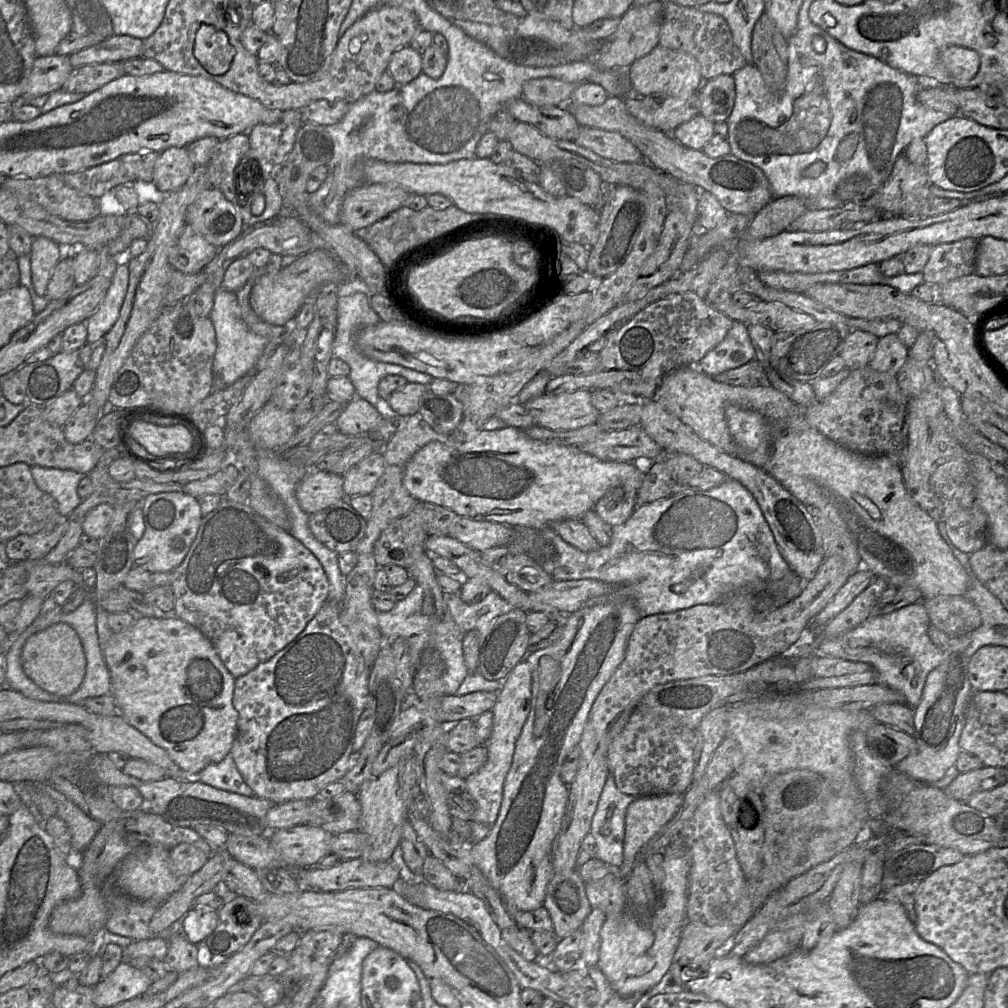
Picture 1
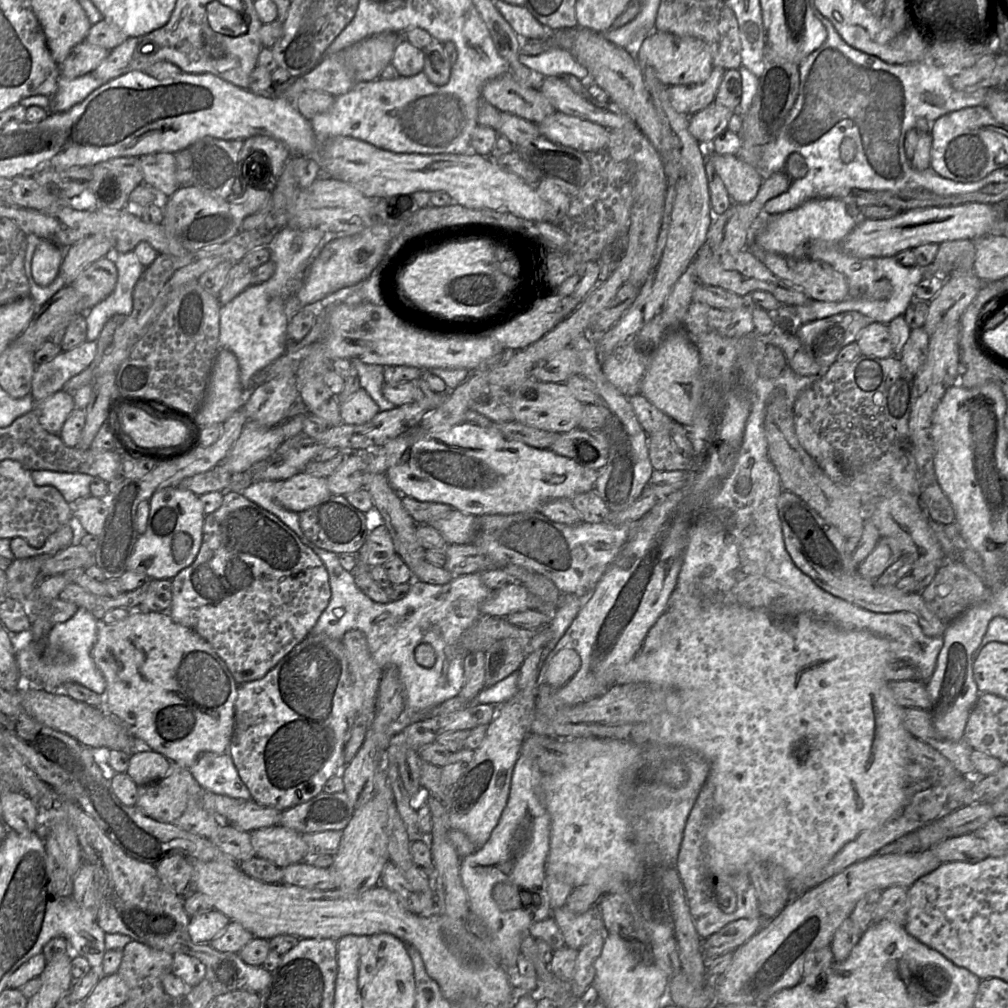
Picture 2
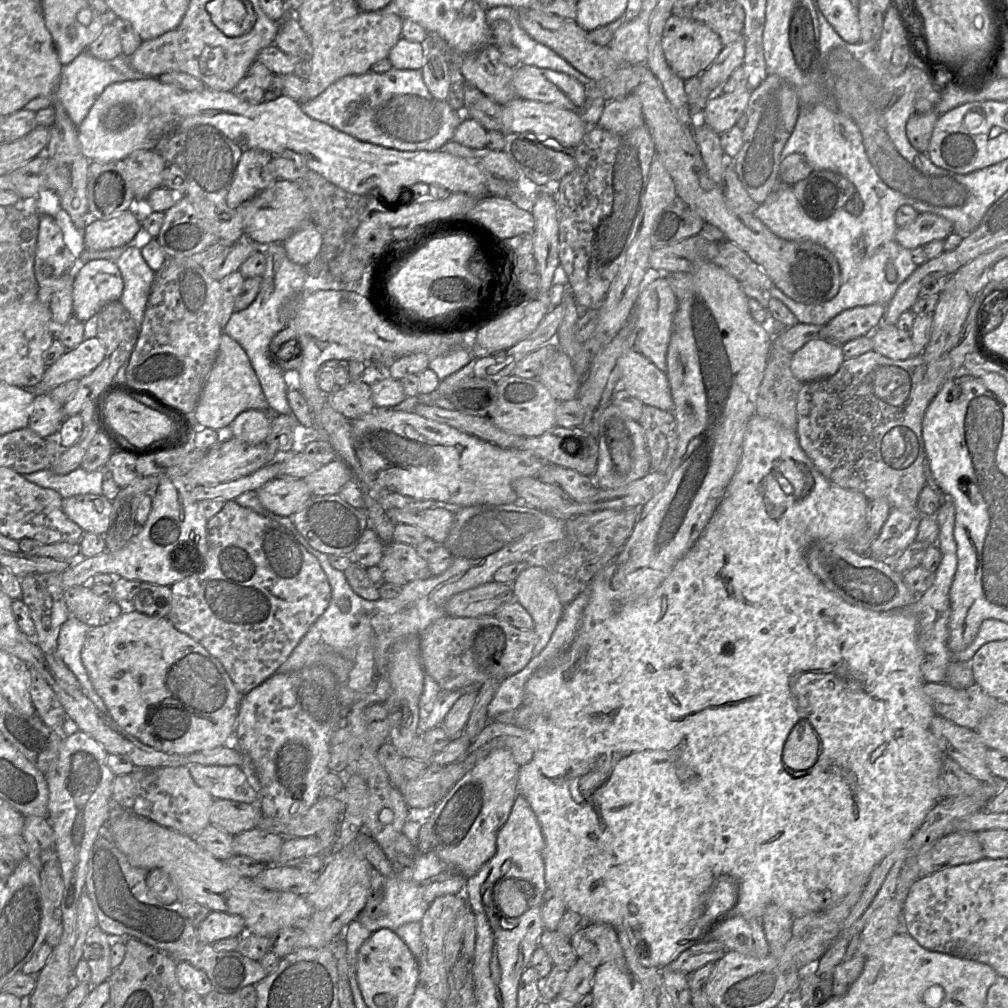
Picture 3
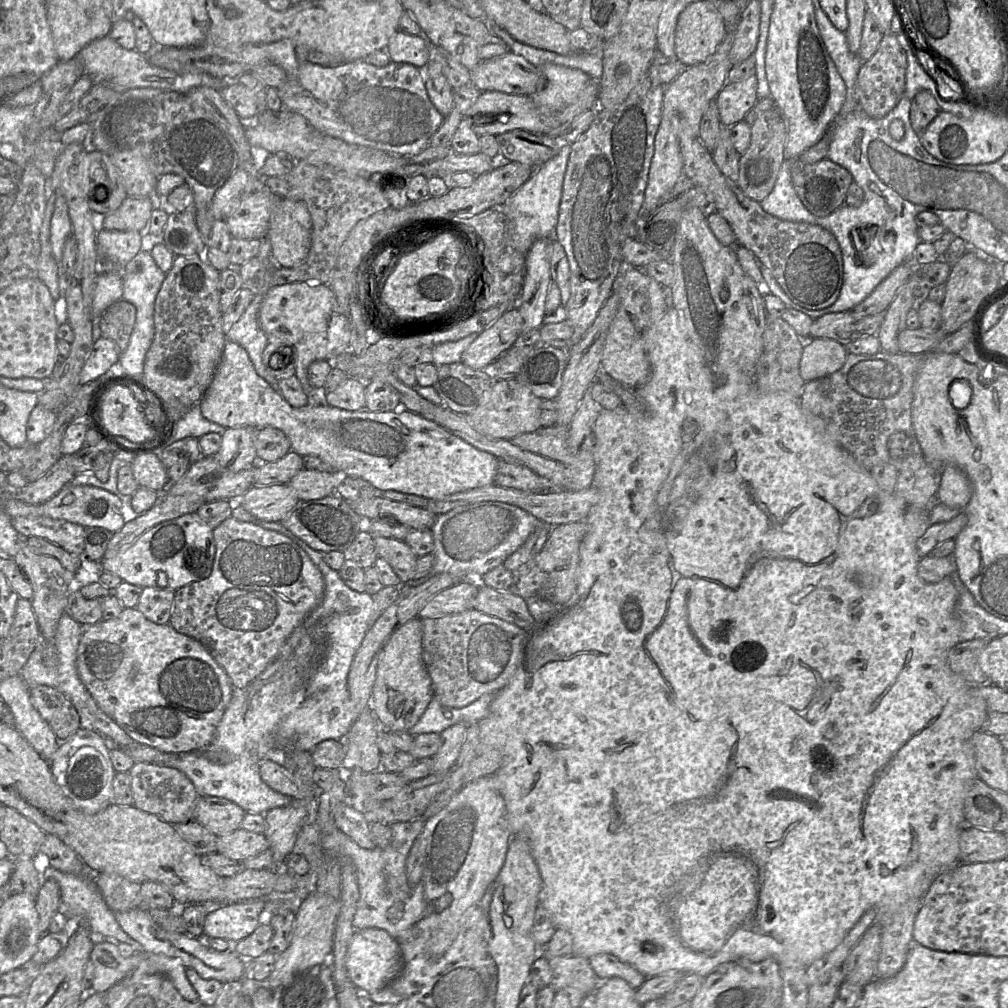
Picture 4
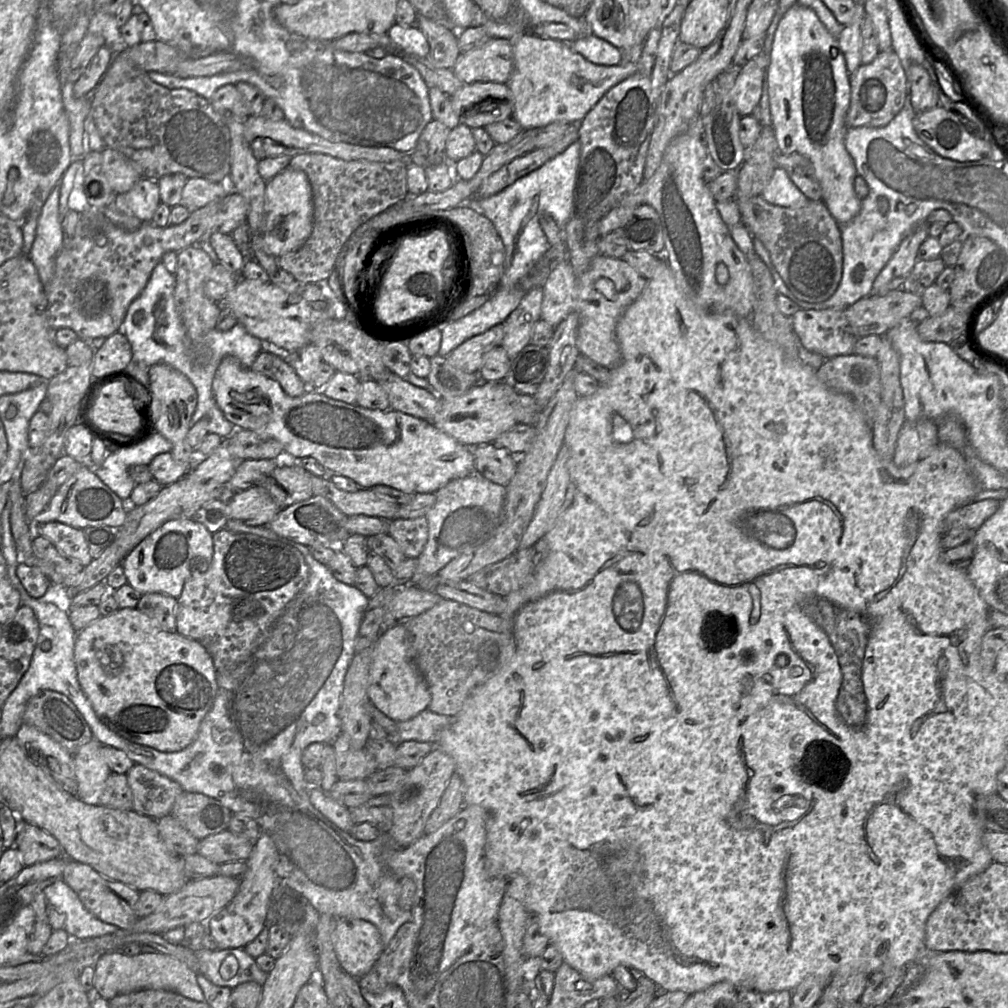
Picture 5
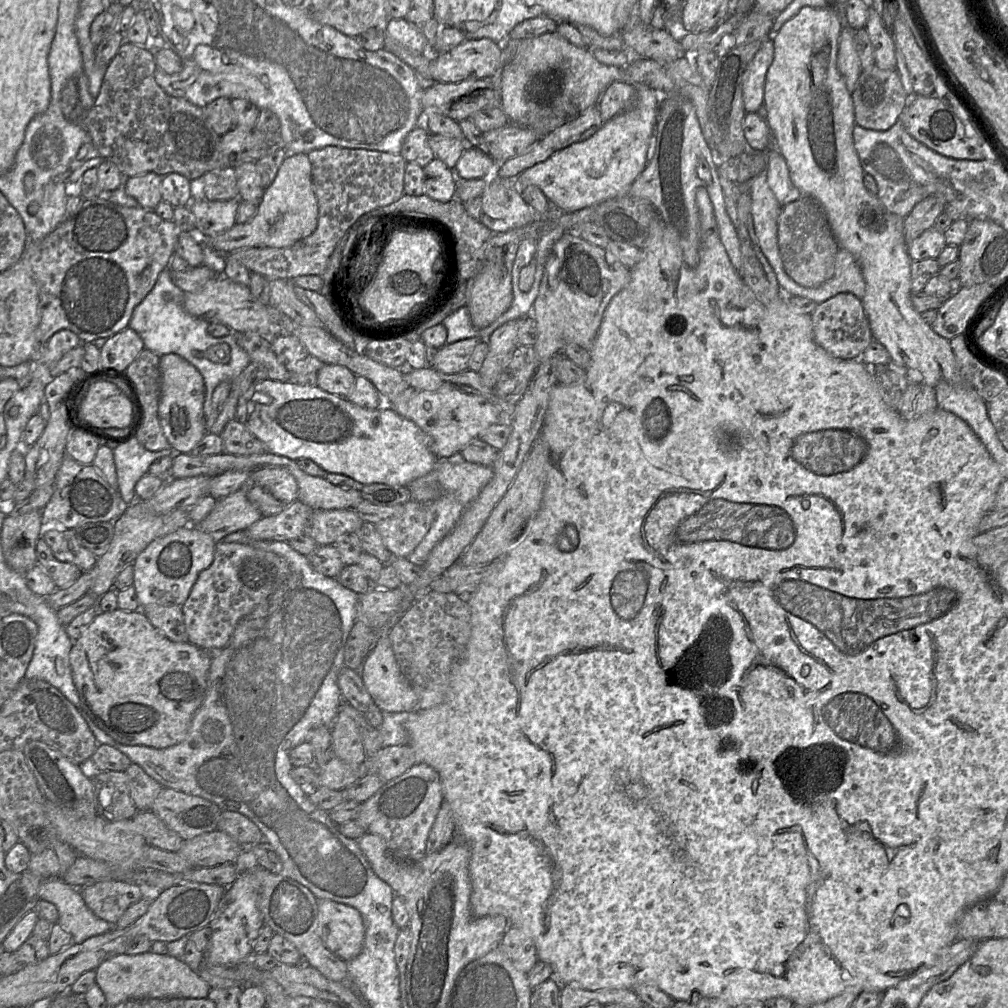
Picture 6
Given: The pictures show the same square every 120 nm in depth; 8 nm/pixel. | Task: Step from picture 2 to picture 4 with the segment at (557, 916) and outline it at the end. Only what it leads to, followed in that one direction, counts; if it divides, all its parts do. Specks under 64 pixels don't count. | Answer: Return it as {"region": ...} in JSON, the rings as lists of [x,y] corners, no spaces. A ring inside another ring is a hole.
{"region":[[[597,954],[588,961],[600,981],[618,977],[625,980],[634,989],[638,989],[645,982],[646,977],[643,974],[612,954]]]}

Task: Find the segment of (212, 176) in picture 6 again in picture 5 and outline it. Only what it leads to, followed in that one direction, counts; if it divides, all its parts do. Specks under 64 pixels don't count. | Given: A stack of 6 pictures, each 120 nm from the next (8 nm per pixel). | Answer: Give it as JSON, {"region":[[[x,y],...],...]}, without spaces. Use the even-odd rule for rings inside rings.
{"region":[[[188,178],[183,191],[180,205],[190,213],[217,200],[223,200],[231,192],[235,192],[227,181],[214,183],[203,178]]]}

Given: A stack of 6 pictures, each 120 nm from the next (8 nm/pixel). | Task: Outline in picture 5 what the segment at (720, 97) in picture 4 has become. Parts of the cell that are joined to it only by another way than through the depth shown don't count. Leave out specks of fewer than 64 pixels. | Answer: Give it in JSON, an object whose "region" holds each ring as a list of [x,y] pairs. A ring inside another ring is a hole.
{"region":[[[761,52],[739,72],[732,89],[732,97],[741,116],[751,115],[759,104],[768,64],[769,55]]]}

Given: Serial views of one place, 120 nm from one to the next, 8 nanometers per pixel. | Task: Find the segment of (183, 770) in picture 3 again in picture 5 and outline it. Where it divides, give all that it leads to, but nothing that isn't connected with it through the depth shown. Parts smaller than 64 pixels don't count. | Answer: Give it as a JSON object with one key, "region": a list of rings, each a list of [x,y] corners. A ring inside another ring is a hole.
{"region":[[[136,763],[126,775],[135,812],[155,820],[171,814],[176,798],[183,792],[176,781]]]}

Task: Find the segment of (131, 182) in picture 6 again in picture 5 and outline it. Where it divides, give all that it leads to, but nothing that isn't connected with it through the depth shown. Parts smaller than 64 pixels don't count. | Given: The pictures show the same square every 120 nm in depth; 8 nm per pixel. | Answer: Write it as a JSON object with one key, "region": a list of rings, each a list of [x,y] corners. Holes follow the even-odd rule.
{"region":[[[141,178],[128,192],[115,198],[115,208],[127,215],[140,219],[143,223],[152,222],[160,205],[158,181]]]}

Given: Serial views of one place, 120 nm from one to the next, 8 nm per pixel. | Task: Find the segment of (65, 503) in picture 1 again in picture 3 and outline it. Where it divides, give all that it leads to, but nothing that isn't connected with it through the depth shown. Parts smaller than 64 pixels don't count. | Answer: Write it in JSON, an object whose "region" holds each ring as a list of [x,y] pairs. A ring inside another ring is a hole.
{"region":[[[81,466],[66,475],[59,475],[51,469],[44,469],[23,475],[26,480],[40,487],[53,489],[62,498],[81,494],[102,494],[104,473],[107,469],[87,471]]]}

